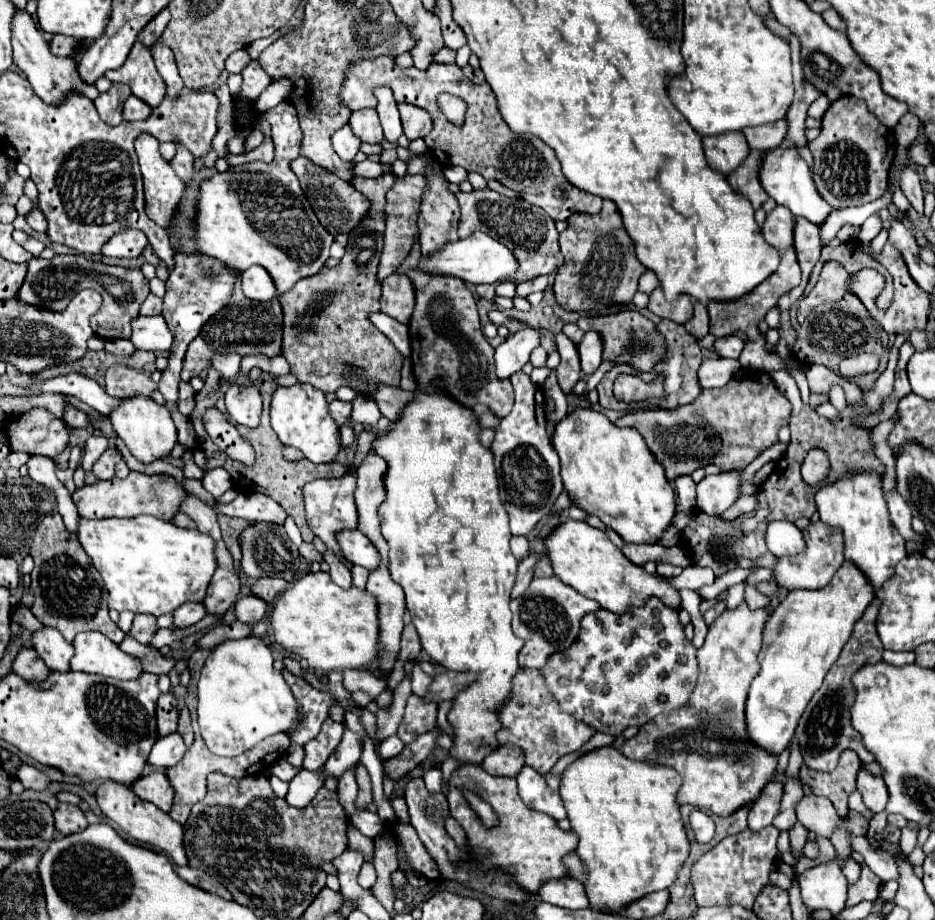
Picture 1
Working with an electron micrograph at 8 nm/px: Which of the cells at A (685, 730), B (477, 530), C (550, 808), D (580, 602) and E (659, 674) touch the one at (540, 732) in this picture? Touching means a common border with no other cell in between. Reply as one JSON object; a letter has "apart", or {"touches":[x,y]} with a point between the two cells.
{"A":"apart","B":{"touches":[501,705]},"C":{"touches":[535,770]},"D":{"touches":[529,667]},"E":{"touches":[560,706]}}

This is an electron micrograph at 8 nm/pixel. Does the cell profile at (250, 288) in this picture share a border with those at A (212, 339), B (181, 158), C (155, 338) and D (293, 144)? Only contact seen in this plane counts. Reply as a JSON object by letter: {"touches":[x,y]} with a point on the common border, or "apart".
{"A":{"touches":[260,301]},"B":"apart","C":"apart","D":{"touches":[266,271]}}

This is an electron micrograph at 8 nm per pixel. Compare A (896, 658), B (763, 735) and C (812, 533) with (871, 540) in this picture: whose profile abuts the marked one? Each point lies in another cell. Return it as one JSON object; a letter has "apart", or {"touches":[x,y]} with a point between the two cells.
{"A":"apart","B":{"touches":[861,572]},"C":{"touches":[839,532]}}

